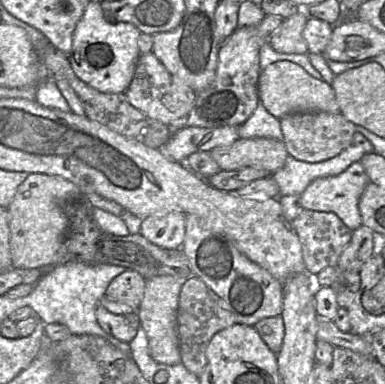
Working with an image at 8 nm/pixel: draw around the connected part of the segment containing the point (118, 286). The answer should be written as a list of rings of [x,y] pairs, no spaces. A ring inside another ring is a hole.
[[[125,270],[111,280],[105,297],[131,306],[135,311],[143,298],[145,279],[136,271]]]

